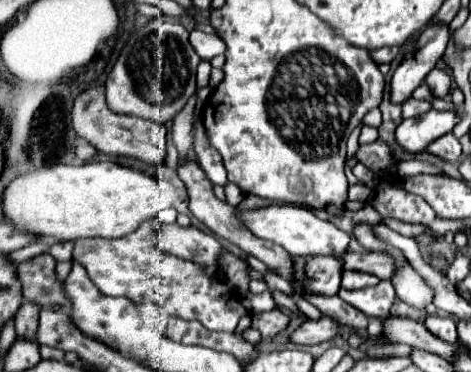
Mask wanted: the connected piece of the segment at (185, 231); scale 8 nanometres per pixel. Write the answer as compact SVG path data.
M161 223L157 243L163 251L197 265L217 265L217 257L223 251L221 243L213 235L207 235L193 225L179 227L177 223Z

